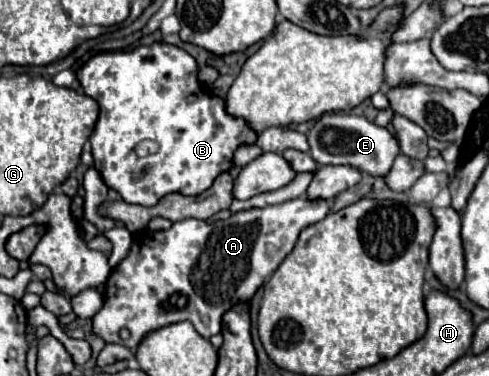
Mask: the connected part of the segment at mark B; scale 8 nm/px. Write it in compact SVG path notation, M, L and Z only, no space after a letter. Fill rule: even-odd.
M154 42L128 52L100 52L92 56L76 76L84 94L94 98L100 106L100 116L90 136L94 164L98 164L98 170L106 176L106 184L128 204L154 206L170 192L198 196L210 188L218 174L232 168L232 156L240 144L254 144L256 132L242 118L230 116L220 96L204 92L208 88L198 82L196 60L178 46ZM142 140L154 140L158 144L158 152L154 156L138 156L136 146Z

